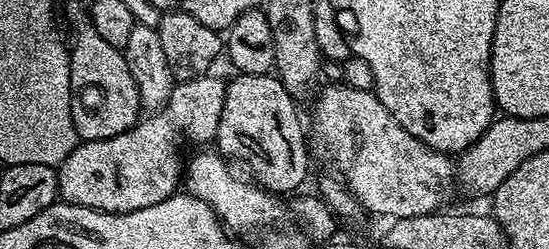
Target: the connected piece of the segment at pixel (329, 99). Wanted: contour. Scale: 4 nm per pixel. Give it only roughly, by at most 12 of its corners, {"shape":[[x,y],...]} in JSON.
{"shape":[[373,90],[317,92],[314,135],[369,214],[435,214],[455,160]]}

